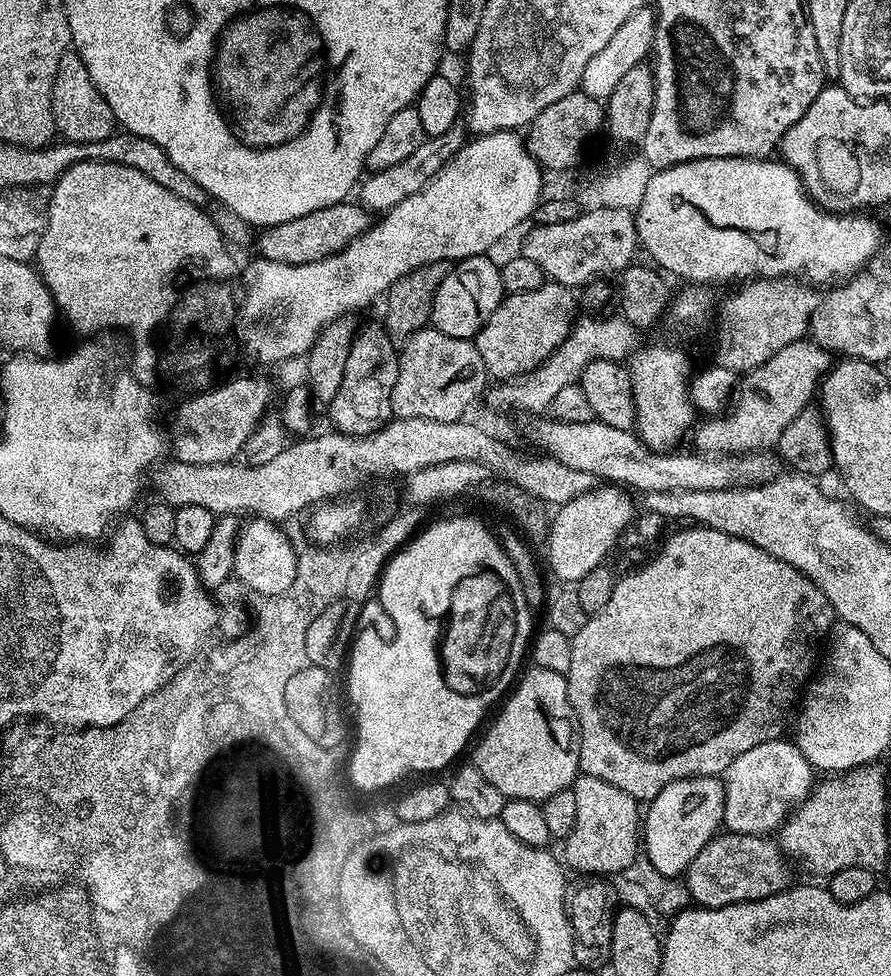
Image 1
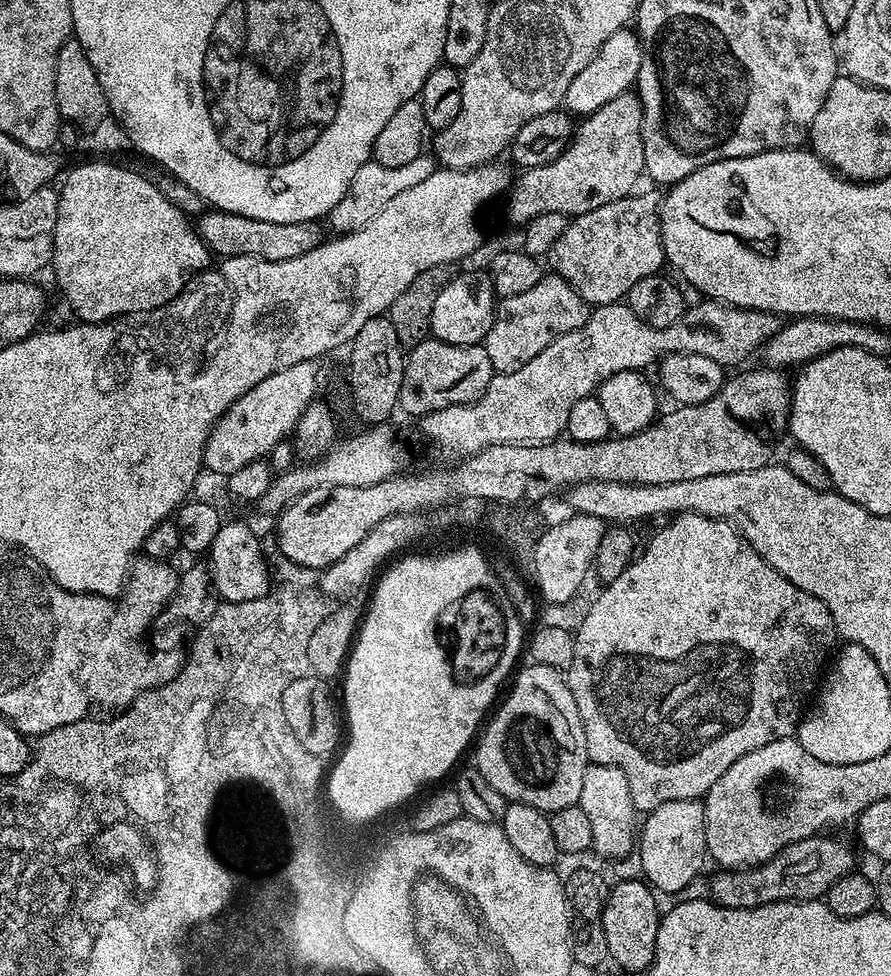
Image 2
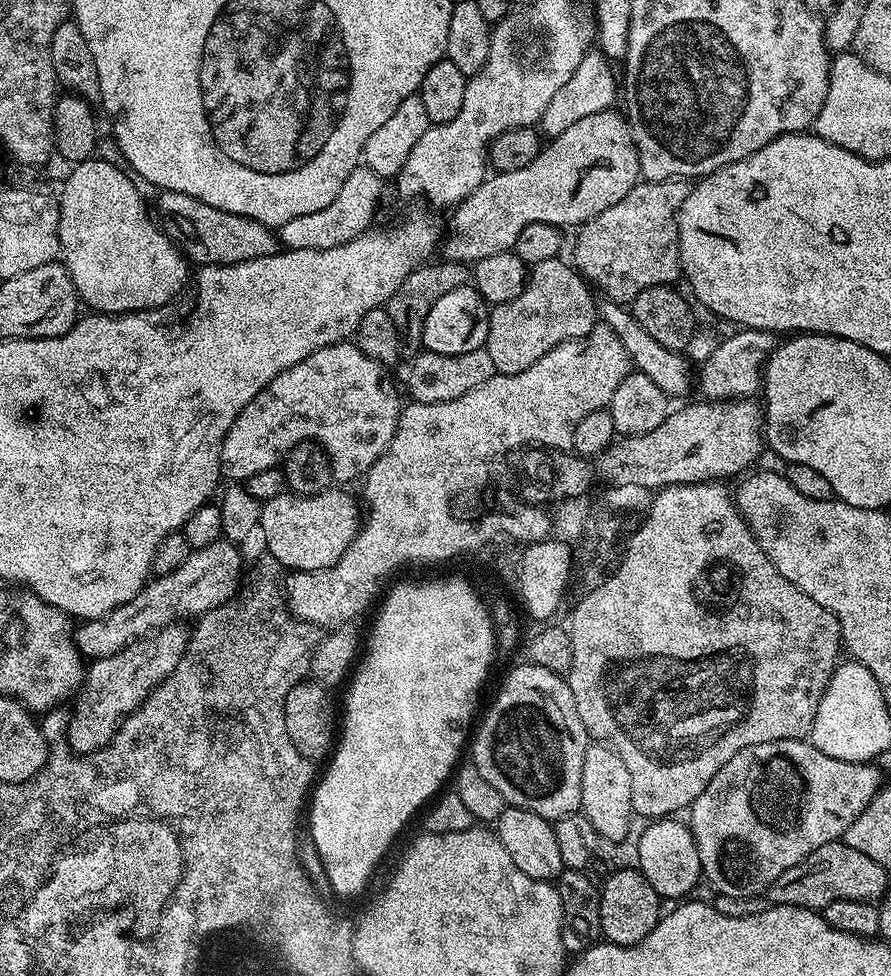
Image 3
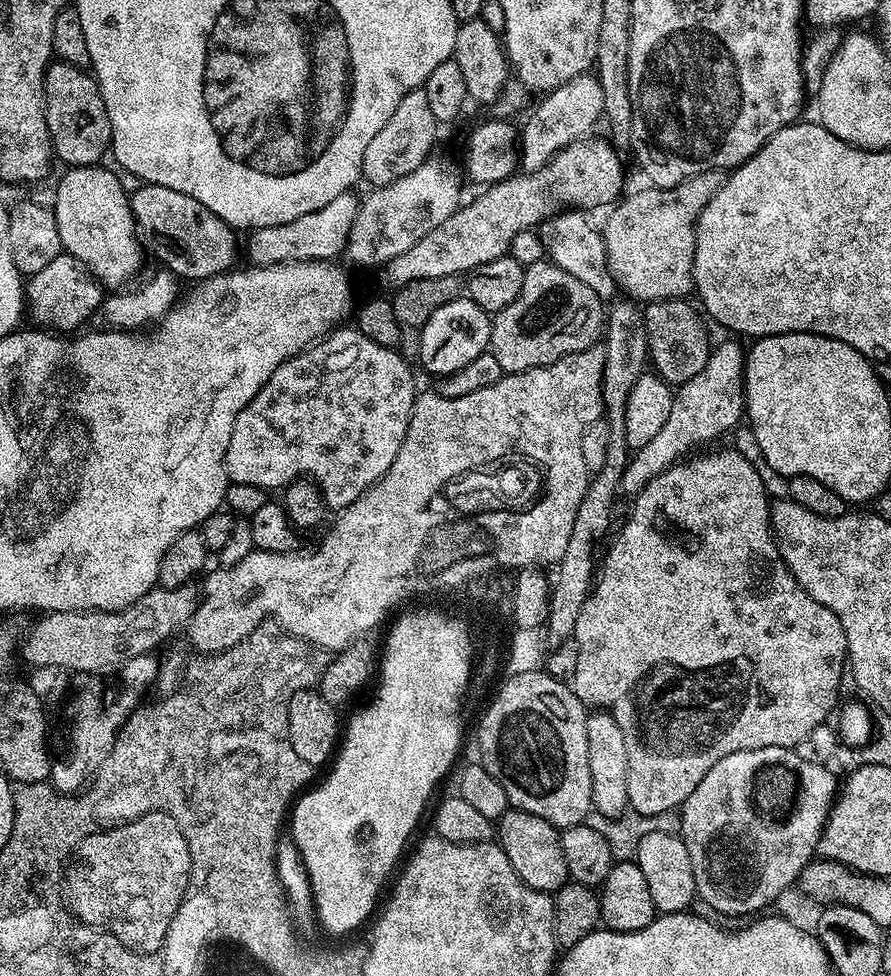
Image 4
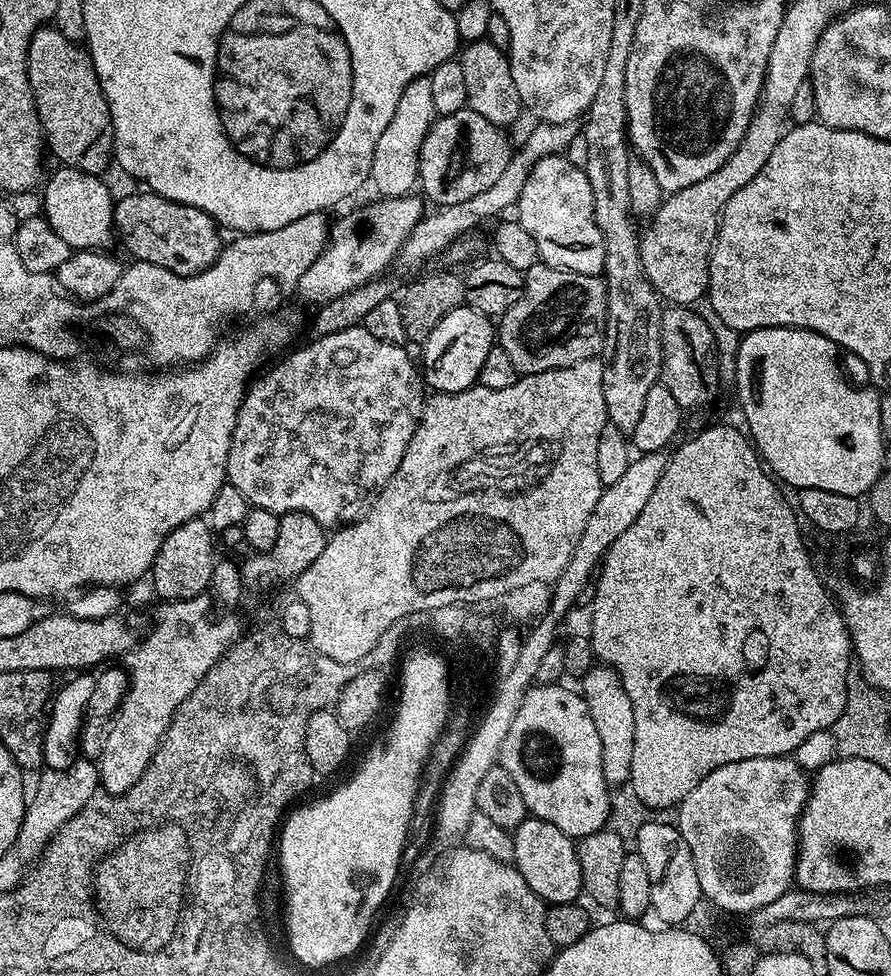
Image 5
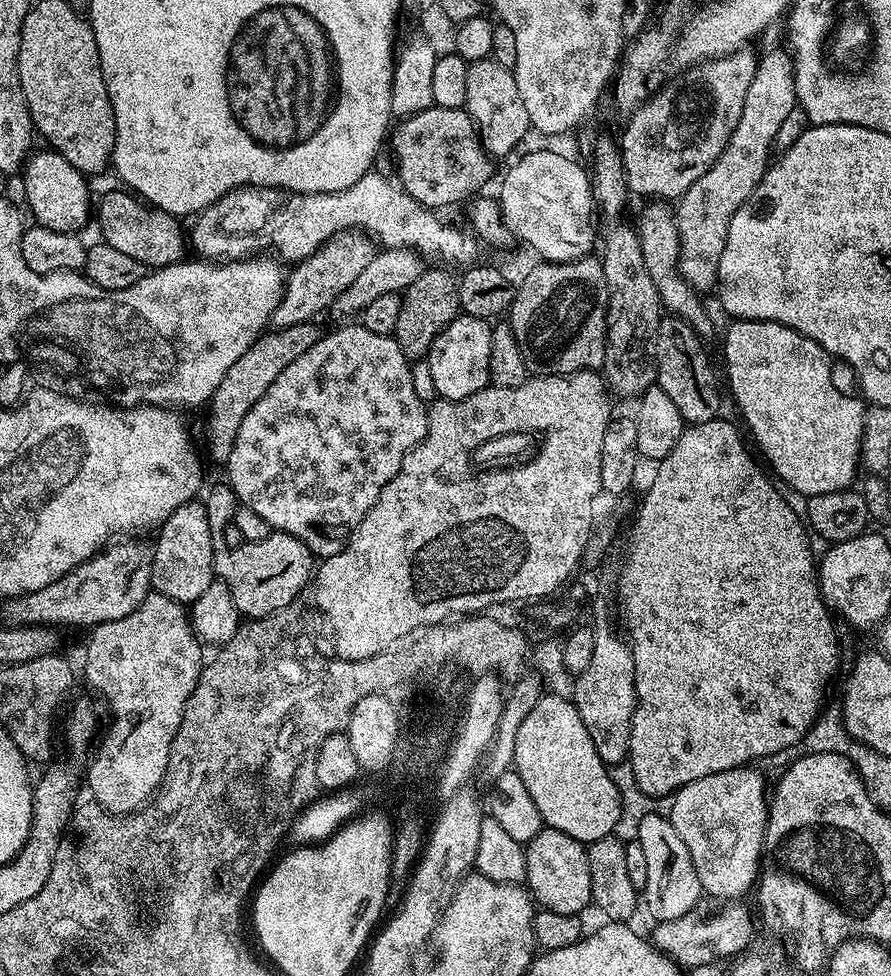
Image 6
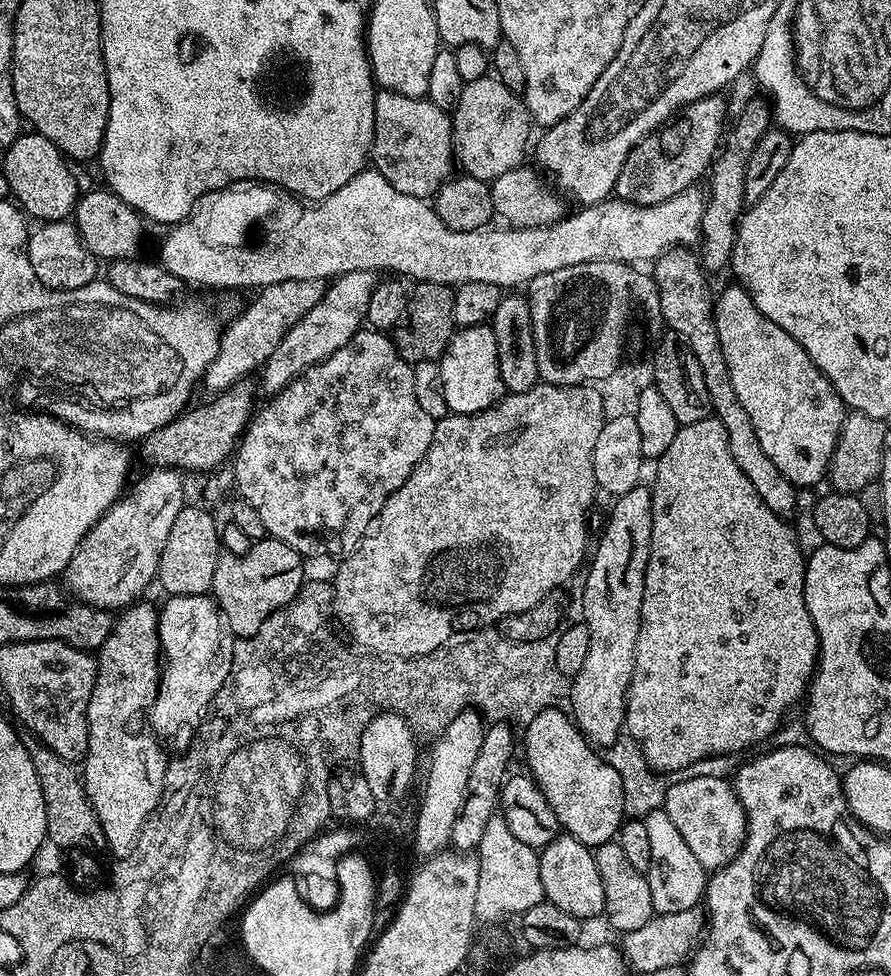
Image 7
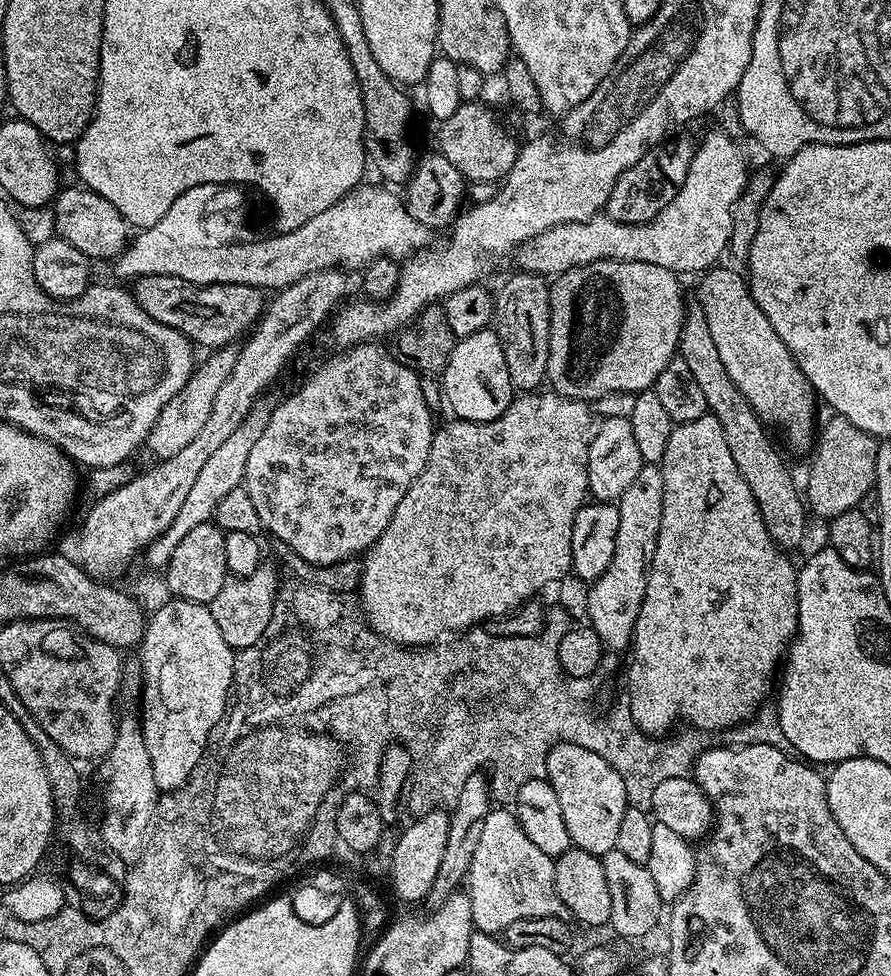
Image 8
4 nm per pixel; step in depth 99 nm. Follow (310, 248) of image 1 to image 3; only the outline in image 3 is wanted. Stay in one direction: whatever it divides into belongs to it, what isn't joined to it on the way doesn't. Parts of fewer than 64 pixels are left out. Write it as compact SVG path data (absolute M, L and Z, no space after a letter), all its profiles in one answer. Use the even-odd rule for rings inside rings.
M161 191L154 200L154 212L159 227L196 266L237 264L243 260L275 256L278 251L277 233L269 225L218 210L198 198L190 198L190 194Z

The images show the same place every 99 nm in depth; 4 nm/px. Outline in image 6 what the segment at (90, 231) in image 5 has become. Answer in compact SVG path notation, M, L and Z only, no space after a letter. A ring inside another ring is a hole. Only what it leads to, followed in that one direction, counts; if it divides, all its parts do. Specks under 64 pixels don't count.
M51 150L33 151L29 155L23 169L24 200L32 211L32 216L37 225L59 232L79 233L80 227L90 220L88 200L90 200L89 181L84 173L80 172L62 154Z

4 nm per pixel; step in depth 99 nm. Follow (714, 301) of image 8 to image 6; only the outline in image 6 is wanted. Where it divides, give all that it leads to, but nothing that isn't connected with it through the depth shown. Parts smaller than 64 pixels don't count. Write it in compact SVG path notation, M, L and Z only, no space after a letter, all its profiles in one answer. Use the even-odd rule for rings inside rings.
M733 319L722 332L724 337L724 372L728 375L728 388L732 400L735 401L735 407L739 415L744 415L744 420L748 423L748 428L752 431L752 436L756 439L756 444L760 447L759 455L768 459L767 467L774 473L777 481L785 480L783 483L789 488L800 491L807 497L826 494L827 492L843 492L851 489L856 480L856 471L861 471L860 447L862 446L862 430L864 429L864 409L866 407L863 399L855 395L847 396L844 392L836 389L836 384L832 381L832 368L828 365L830 361L829 353L825 352L818 342L806 338L800 332L795 332L793 328L782 326L778 322L769 320L738 320Z

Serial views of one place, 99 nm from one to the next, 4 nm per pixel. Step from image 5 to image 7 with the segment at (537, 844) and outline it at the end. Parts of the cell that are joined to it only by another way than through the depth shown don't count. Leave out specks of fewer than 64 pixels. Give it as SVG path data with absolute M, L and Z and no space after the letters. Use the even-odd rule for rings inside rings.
M567 834L555 836L546 847L539 849L540 873L544 898L566 914L574 914L582 922L588 922L595 916L604 916L606 894L602 891L602 878L598 875L598 866L593 849L578 842L578 838Z

